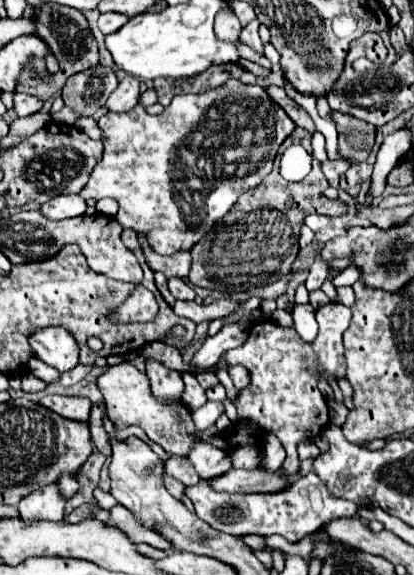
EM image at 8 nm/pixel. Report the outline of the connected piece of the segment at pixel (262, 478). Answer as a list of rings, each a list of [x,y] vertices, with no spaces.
[[[229,470],[217,478],[207,480],[209,486],[217,492],[229,494],[249,494],[249,492],[271,492],[279,490],[279,486],[287,486],[287,478],[279,472],[265,470]]]

